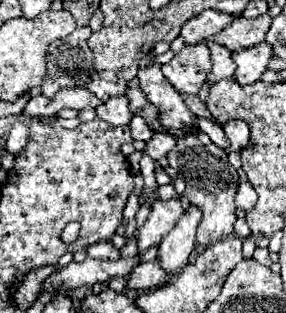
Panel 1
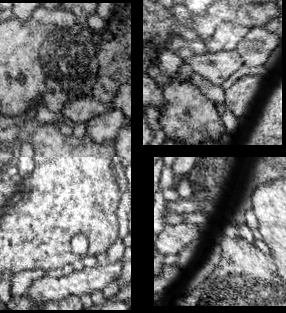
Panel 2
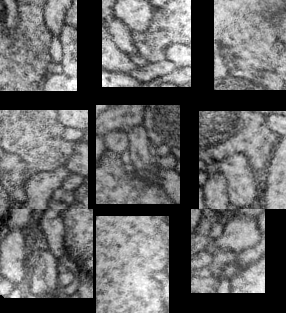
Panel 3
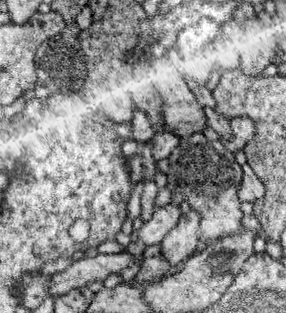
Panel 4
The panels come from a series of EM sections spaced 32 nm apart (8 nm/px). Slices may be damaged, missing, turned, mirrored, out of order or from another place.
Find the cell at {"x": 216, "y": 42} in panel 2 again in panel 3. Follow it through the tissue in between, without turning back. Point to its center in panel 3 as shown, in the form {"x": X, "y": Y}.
{"x": 56, "y": 10}

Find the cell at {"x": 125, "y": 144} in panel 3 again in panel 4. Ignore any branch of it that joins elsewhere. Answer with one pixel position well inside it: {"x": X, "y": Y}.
{"x": 142, "y": 131}

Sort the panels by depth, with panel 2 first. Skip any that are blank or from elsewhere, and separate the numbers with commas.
2, 4, 1, 3

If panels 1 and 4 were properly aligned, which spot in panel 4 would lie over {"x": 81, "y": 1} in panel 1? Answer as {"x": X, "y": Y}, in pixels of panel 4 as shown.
{"x": 69, "y": 0}

